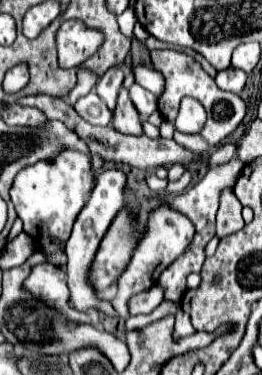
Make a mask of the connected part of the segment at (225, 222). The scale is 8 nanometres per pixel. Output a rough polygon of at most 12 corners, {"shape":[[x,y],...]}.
{"shape":[[231,189],[221,191],[217,237],[243,227],[241,203]]}

